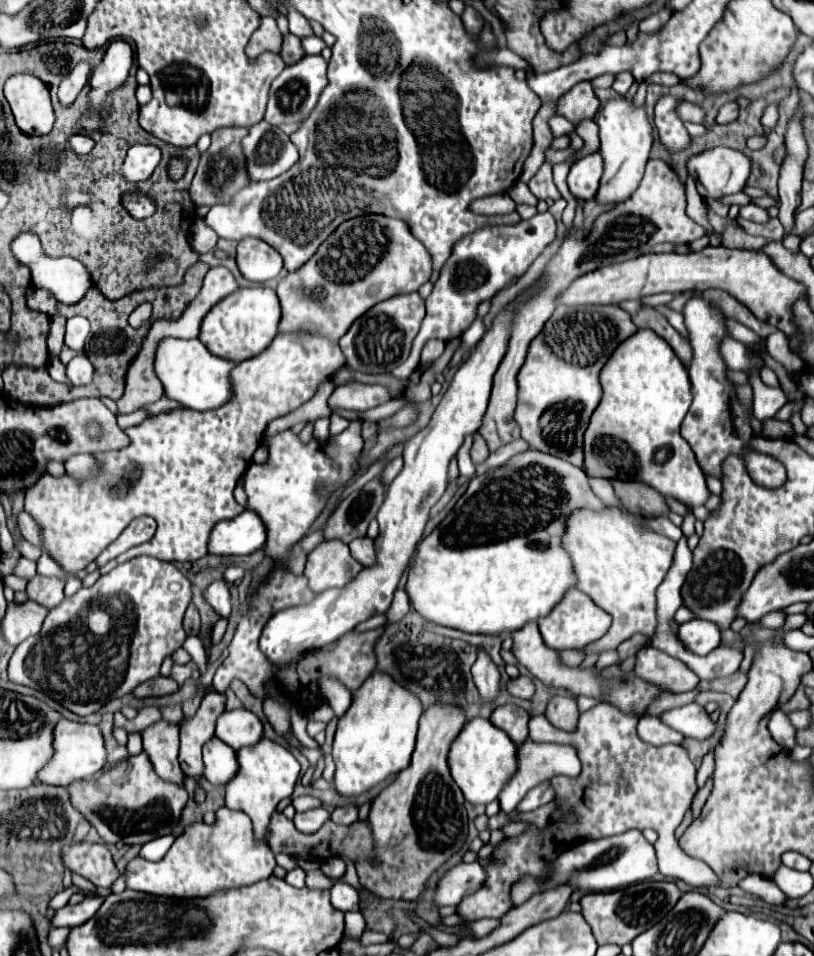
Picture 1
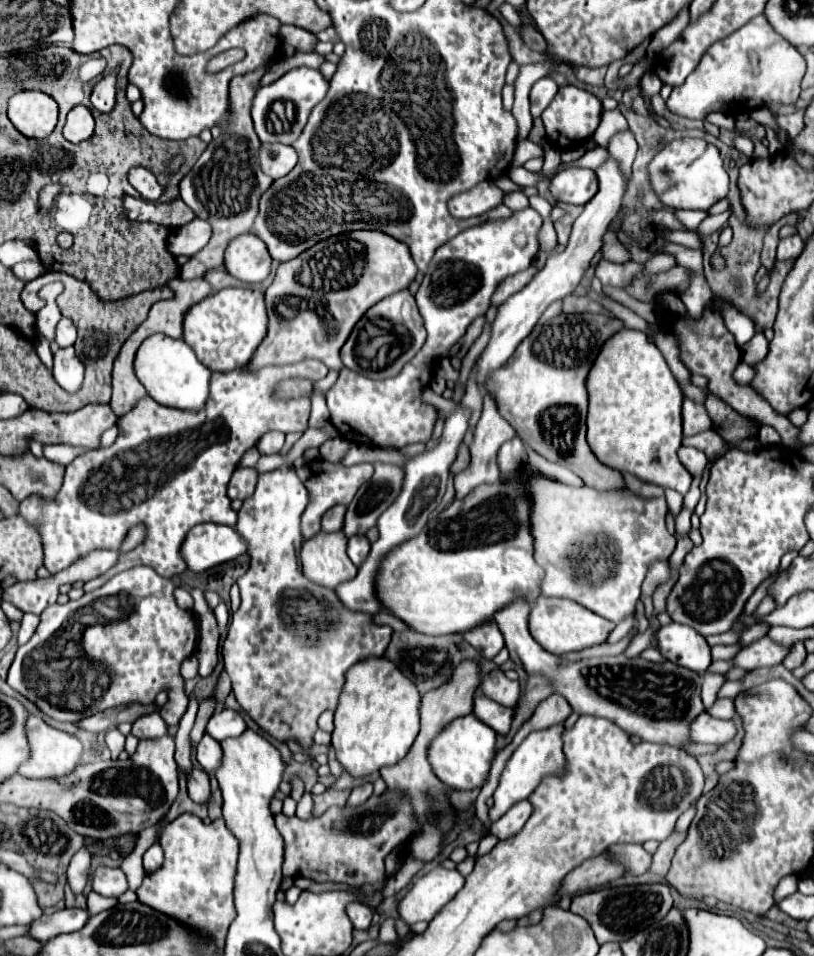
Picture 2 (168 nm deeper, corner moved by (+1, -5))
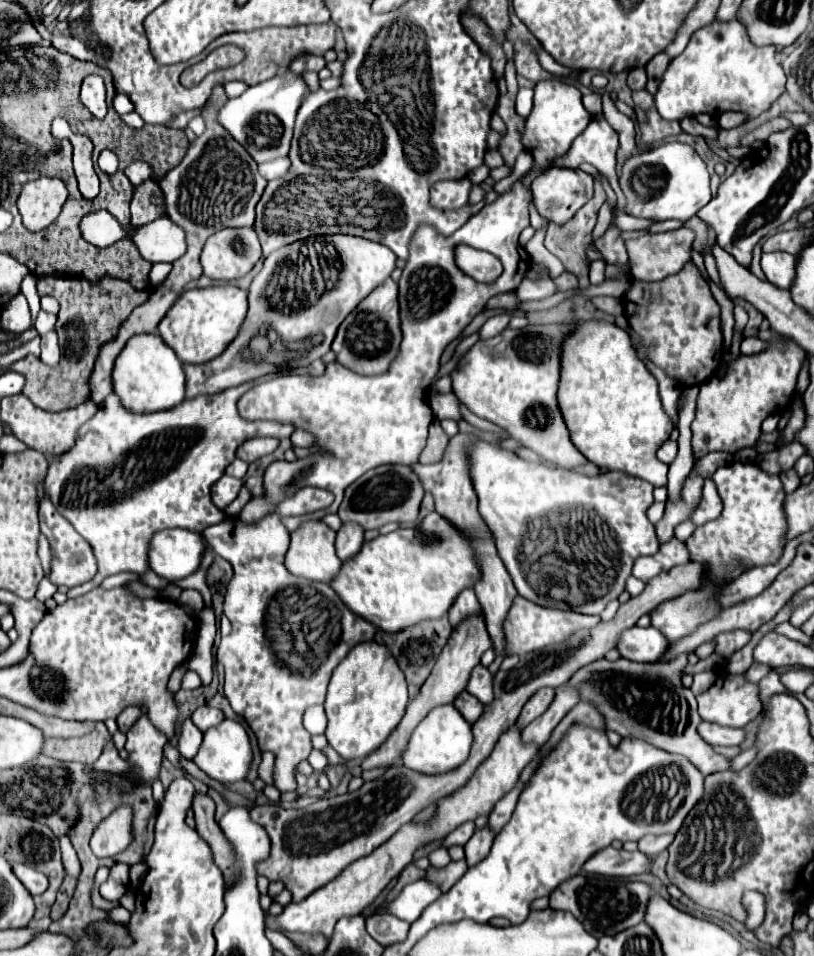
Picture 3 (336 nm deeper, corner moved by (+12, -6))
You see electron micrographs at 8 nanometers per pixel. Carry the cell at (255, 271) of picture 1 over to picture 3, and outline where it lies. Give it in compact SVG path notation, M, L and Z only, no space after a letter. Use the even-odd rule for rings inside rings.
M224 228L206 240L200 264L212 280L236 280L248 274L260 256L254 228Z

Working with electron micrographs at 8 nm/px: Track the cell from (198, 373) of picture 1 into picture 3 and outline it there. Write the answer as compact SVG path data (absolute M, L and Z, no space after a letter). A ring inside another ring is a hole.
M136 334L132 336L114 362L114 394L120 396L122 406L134 414L150 414L168 410L184 400L184 368L172 348L160 338L160 334Z

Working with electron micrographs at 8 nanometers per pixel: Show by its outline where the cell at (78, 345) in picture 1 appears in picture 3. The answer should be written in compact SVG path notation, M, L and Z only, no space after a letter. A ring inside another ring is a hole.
M40 310L36 316L36 322L34 322L34 328L38 330L38 334L46 334L46 332L54 330L54 324L56 324L56 316Z

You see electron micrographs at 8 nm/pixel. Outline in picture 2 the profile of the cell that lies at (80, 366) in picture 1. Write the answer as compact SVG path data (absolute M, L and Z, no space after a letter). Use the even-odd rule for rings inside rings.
M67 347L67 349L59 349L55 353L55 365L53 365L53 377L55 381L69 393L77 393L81 389L83 383L83 363L81 359L77 359L75 349Z

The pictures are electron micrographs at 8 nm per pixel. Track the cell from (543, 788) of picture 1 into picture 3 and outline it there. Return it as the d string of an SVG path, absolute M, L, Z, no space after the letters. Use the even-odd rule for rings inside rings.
M484 828L484 830L478 830L470 840L468 844L464 846L466 850L466 862L468 862L468 868L472 868L474 864L478 864L478 860L484 860L492 848L492 840L494 840L494 834Z

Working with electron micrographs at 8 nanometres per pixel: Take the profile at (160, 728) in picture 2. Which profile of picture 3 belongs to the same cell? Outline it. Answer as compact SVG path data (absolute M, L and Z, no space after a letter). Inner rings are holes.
M130 706L130 708L122 710L122 714L118 714L118 718L116 718L118 730L120 730L120 732L126 732L140 716L142 716L142 712L140 712L138 706Z

